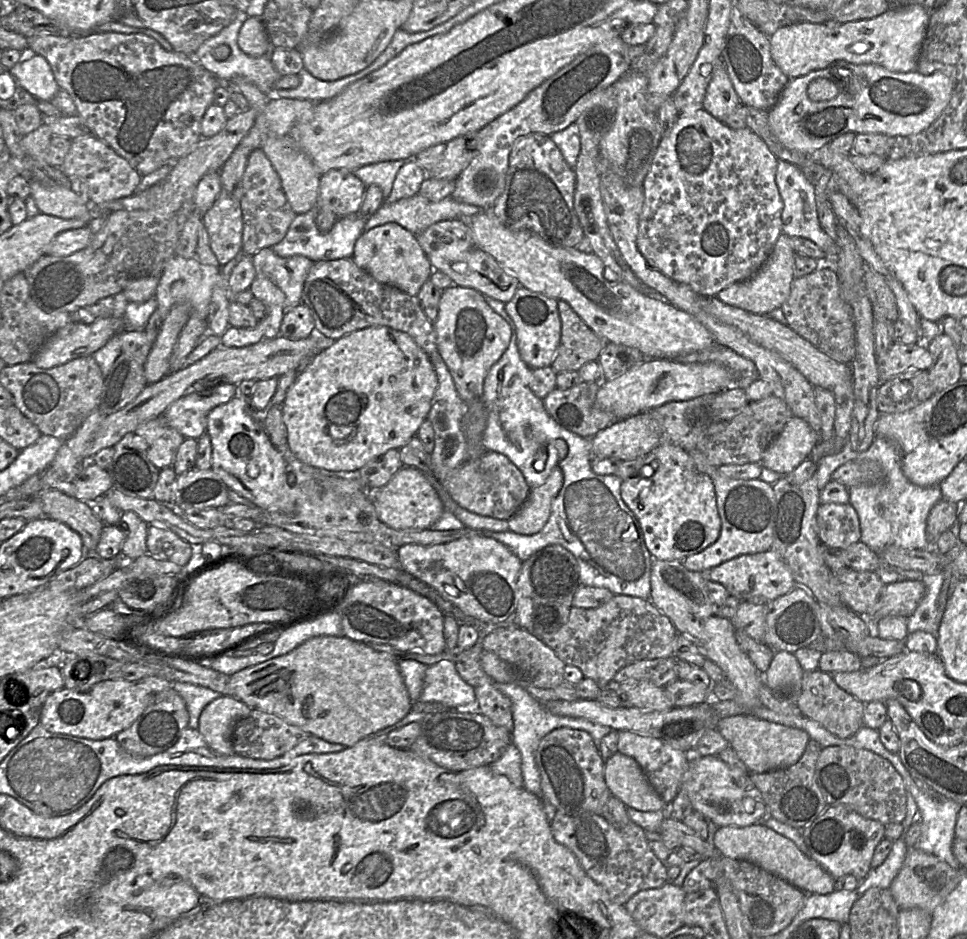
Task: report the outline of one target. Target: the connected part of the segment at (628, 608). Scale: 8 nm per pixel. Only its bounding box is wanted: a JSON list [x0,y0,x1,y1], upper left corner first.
[541,595,678,687]

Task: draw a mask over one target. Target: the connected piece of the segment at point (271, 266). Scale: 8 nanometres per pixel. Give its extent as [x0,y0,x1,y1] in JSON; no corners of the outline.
[252,247,313,309]

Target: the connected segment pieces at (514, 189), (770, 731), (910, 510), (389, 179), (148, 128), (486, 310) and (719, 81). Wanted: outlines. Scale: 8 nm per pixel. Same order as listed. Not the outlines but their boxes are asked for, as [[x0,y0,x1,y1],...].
[[492,133,584,248],[716,714,810,773],[815,436,942,554],[354,160,407,199],[27,32,219,176],[433,284,512,460],[702,60,742,122]]

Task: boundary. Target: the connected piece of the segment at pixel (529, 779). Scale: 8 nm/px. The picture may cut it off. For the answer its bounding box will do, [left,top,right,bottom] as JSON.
[496,683,613,799]

